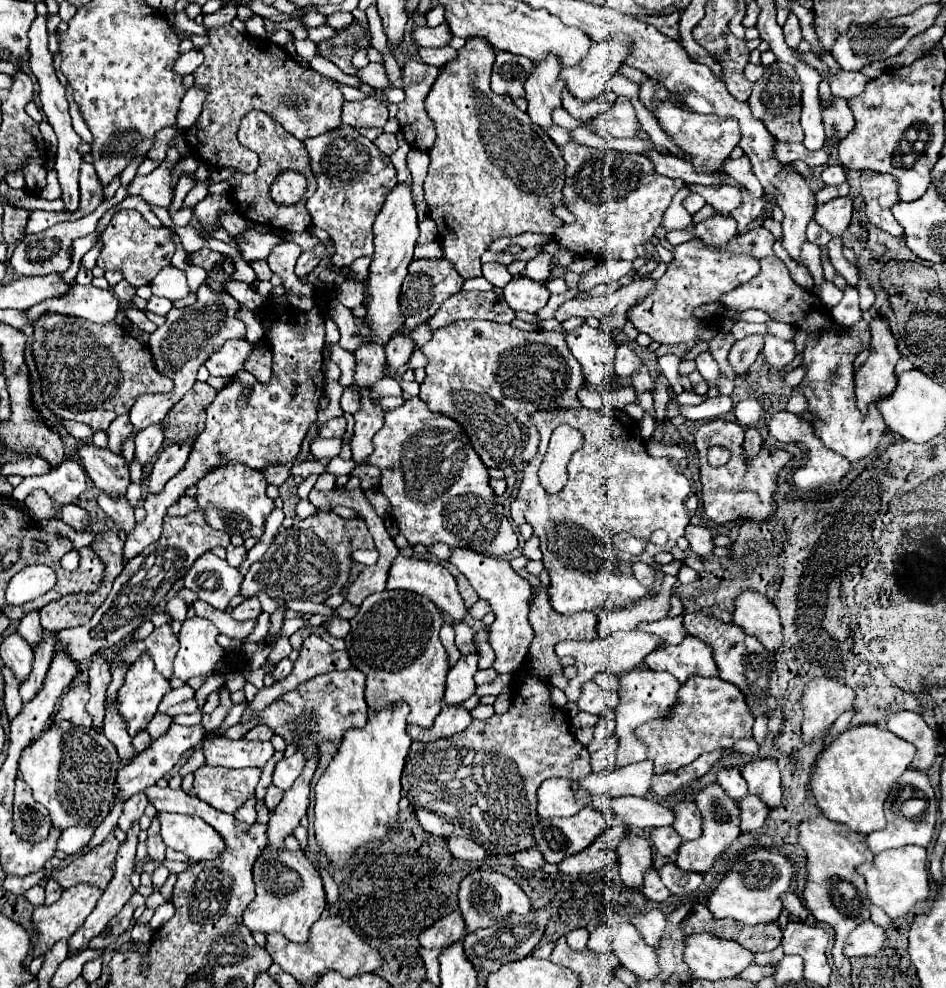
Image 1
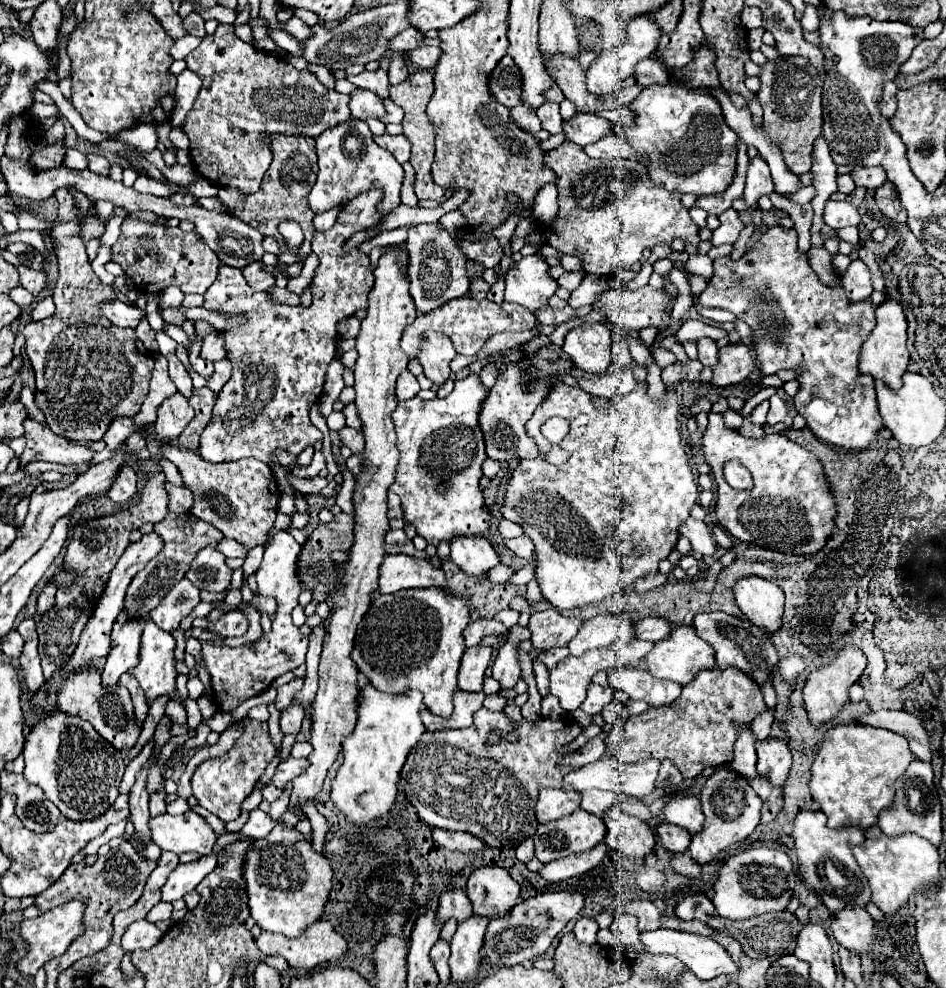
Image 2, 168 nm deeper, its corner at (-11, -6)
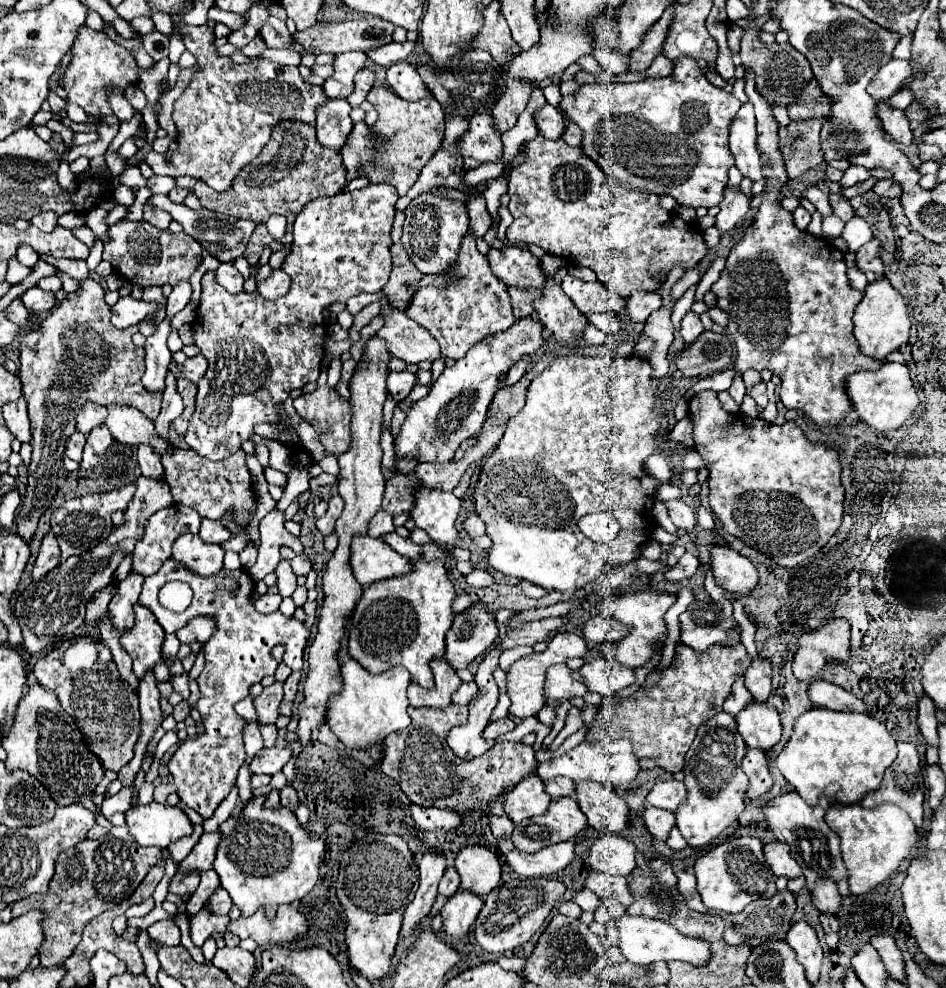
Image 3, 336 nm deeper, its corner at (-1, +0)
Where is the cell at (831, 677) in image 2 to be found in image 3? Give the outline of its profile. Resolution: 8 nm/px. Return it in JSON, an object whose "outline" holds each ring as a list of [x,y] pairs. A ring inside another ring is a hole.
{"outline":[[[829,619],[817,631],[801,635],[793,659],[793,675],[811,683],[819,679],[819,671],[823,671],[827,661],[845,661],[849,653],[849,623],[845,619]]]}

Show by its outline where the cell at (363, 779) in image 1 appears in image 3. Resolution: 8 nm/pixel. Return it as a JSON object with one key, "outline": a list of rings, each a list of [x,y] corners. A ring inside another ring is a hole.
{"outline":[[[347,659],[341,663],[341,679],[343,687],[333,699],[329,699],[327,709],[327,725],[331,731],[349,747],[349,749],[365,749],[369,745],[381,743],[389,733],[401,731],[409,725],[407,715],[407,685],[411,683],[409,671],[405,667],[397,665],[383,673],[369,673],[365,667],[361,667],[355,659]]]}

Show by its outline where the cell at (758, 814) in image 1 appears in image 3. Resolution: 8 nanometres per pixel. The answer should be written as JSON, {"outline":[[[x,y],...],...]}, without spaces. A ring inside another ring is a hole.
{"outline":[[[749,749],[745,759],[743,759],[743,771],[749,777],[749,789],[747,789],[747,797],[749,799],[757,799],[763,793],[771,791],[771,775],[769,775],[769,759],[765,755],[765,751],[757,751],[757,749]]]}

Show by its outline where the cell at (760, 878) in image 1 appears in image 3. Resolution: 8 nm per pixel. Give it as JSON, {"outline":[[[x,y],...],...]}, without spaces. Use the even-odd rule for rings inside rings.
{"outline":[[[739,837],[713,847],[695,861],[695,875],[703,905],[709,911],[723,913],[737,913],[755,899],[767,899],[773,895],[777,881],[773,871],[769,871],[763,857],[763,843],[757,837]]]}

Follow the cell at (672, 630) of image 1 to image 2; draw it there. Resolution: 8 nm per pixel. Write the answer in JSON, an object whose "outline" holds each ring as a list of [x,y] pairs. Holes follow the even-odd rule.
{"outline":[[[643,617],[635,623],[635,633],[639,639],[651,639],[651,641],[659,641],[659,639],[667,639],[671,635],[671,631],[675,629],[675,623],[669,623],[665,619],[651,619],[651,617]]]}

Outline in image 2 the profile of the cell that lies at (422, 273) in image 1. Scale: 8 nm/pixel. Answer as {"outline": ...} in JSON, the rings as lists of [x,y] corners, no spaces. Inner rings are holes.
{"outline":[[[439,223],[411,227],[407,237],[407,251],[411,255],[411,297],[419,313],[429,313],[433,309],[439,309],[439,305],[445,305],[447,301],[469,293],[469,279],[465,273],[467,257],[457,249],[455,239],[443,231]]]}

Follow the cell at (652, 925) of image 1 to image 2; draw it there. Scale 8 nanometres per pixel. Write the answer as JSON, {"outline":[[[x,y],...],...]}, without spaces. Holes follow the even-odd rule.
{"outline":[[[631,901],[627,903],[627,913],[639,919],[639,931],[655,931],[661,927],[663,909],[651,901]]]}

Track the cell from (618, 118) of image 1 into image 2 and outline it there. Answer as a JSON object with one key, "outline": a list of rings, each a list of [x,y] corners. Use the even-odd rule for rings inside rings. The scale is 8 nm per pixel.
{"outline":[[[577,113],[573,121],[567,121],[563,125],[563,133],[567,141],[577,143],[581,147],[589,143],[597,143],[599,139],[611,135],[611,129],[615,129],[613,121],[603,119],[599,115],[587,115],[587,113]]]}

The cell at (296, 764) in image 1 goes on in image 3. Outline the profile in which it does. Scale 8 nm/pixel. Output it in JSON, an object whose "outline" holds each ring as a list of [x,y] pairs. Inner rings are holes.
{"outline":[[[269,747],[269,749],[261,749],[253,761],[249,763],[251,773],[265,773],[265,775],[273,775],[277,771],[283,769],[283,765],[291,759],[291,749],[279,749],[279,747]]]}

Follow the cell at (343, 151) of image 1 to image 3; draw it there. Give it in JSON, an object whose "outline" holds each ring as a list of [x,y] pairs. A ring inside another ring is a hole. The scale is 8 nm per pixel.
{"outline":[[[327,99],[321,107],[317,107],[315,129],[321,145],[337,151],[345,145],[345,139],[353,129],[349,111],[351,105],[345,99]]]}

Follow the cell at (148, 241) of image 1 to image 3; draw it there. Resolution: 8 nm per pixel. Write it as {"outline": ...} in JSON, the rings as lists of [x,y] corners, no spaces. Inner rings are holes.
{"outline":[[[121,219],[109,227],[109,235],[111,241],[105,245],[103,259],[109,261],[119,273],[123,273],[131,283],[141,287],[177,285],[181,279],[189,279],[201,263],[201,245],[195,239],[189,239],[185,233],[163,231],[145,221],[133,223]]]}

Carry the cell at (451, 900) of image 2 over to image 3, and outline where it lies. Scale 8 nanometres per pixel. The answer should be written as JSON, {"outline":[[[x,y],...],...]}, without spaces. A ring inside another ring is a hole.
{"outline":[[[449,865],[439,883],[439,893],[445,897],[451,897],[457,893],[457,889],[459,889],[459,875],[457,875],[457,869],[453,865]]]}

